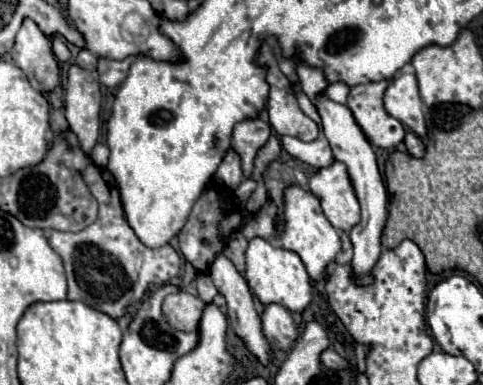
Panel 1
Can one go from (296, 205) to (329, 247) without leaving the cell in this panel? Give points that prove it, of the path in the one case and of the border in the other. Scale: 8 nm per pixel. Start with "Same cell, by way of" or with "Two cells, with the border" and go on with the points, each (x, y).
Same cell, by way of (311, 220), (313, 231)

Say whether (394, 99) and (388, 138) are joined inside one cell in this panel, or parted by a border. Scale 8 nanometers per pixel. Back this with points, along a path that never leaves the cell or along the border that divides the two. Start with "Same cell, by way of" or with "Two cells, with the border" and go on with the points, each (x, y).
Two cells, with the border (390, 80), (383, 97), (385, 111), (391, 117), (400, 121), (406, 130)

